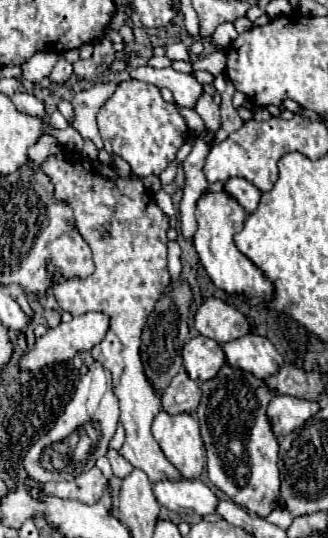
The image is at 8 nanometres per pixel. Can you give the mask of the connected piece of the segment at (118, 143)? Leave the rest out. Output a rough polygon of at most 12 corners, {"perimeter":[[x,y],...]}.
{"perimeter":[[134,78],[98,110],[104,148],[158,176],[188,126],[158,86]]}

